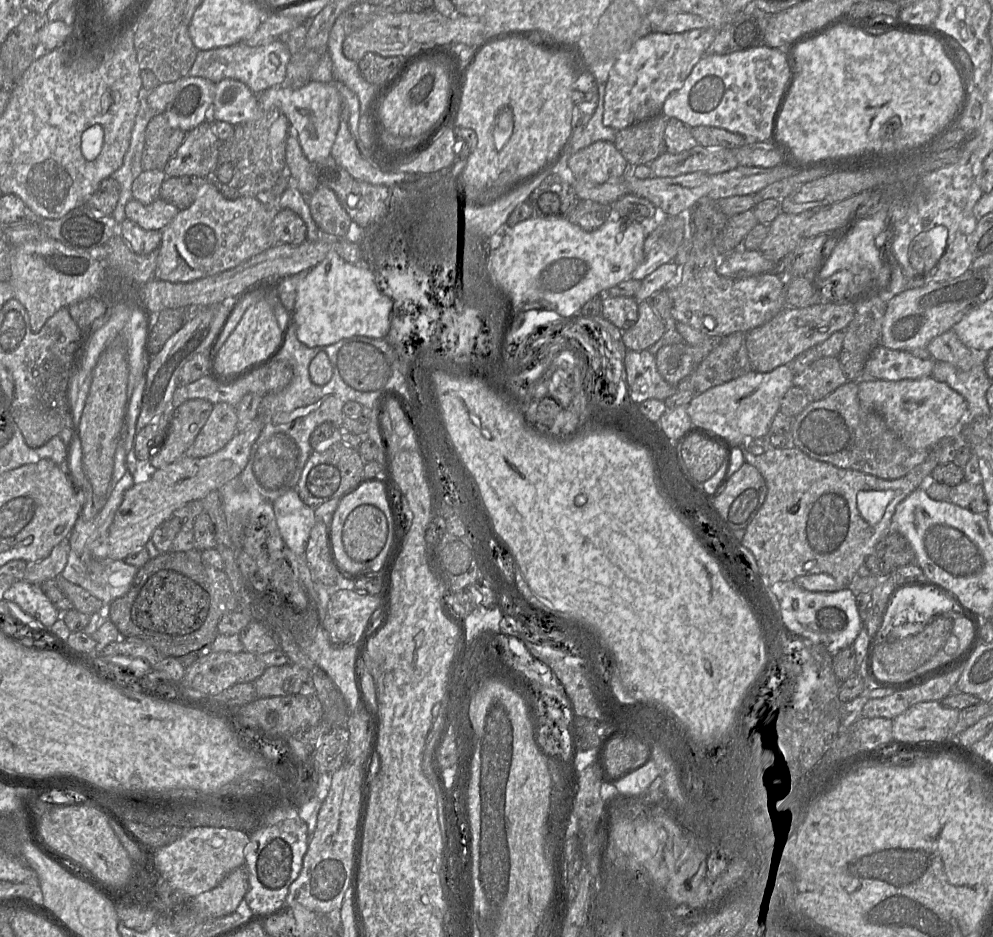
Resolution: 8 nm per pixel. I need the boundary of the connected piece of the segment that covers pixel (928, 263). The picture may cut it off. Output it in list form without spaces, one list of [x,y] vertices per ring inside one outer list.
[[[935,226],[920,233],[914,239],[914,251],[910,254],[911,267],[917,270],[920,279],[936,272],[939,259],[945,252],[948,230],[944,226]]]

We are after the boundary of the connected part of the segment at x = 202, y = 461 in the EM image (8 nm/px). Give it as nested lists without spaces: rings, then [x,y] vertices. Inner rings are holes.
[[[257,415],[243,431],[217,452],[202,458],[183,456],[176,462],[155,471],[151,479],[134,484],[128,489],[119,506],[108,536],[104,542],[92,549],[92,557],[97,559],[124,560],[132,552],[145,547],[153,532],[165,520],[192,500],[202,500],[213,491],[220,491],[224,485],[237,477],[245,468],[251,448],[257,440],[264,422]]]

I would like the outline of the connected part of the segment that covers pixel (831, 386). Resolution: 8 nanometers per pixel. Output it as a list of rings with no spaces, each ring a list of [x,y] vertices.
[[[822,357],[795,374],[793,385],[805,391],[813,400],[821,400],[849,380],[838,357]]]

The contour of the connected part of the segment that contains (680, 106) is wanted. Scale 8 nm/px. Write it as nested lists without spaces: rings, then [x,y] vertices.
[[[759,45],[729,54],[703,56],[683,85],[666,98],[661,113],[666,118],[681,120],[690,128],[717,127],[741,134],[751,143],[772,142],[788,77],[785,50]]]

